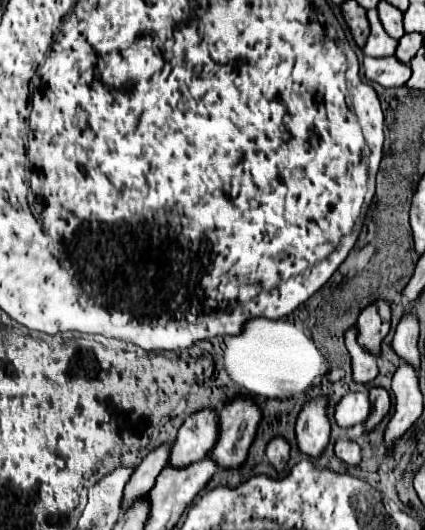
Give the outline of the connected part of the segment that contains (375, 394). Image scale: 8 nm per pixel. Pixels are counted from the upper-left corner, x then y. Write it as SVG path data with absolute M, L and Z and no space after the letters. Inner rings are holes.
M370 389L368 399L372 405L372 413L368 415L368 419L364 423L364 431L372 431L390 409L390 393L386 389Z

